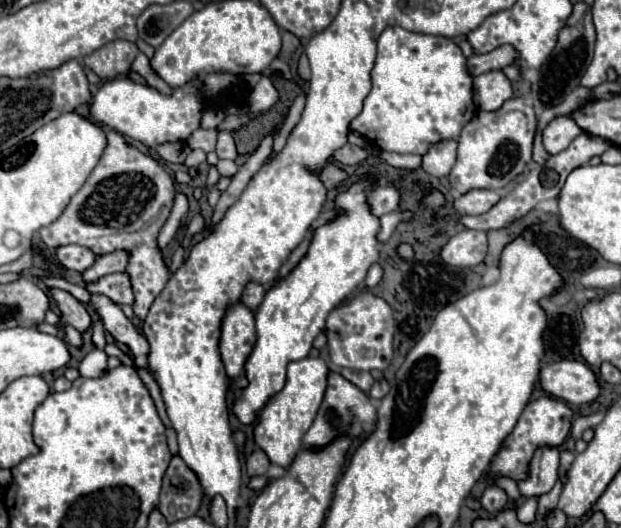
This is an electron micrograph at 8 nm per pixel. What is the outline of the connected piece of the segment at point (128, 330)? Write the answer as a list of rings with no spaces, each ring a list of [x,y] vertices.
[[[91,295],[91,307],[99,313],[105,329],[113,335],[113,339],[125,343],[133,351],[135,365],[147,369],[149,343],[145,341],[145,337],[141,333],[137,333],[133,323],[123,315],[121,307],[105,295]]]

